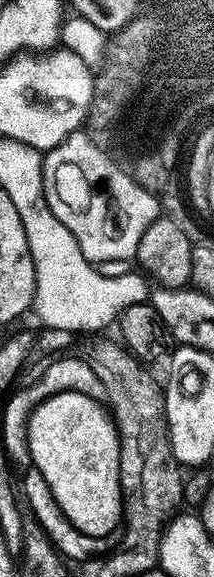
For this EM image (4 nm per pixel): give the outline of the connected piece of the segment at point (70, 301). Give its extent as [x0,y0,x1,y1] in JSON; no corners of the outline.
[21,208,147,334]

